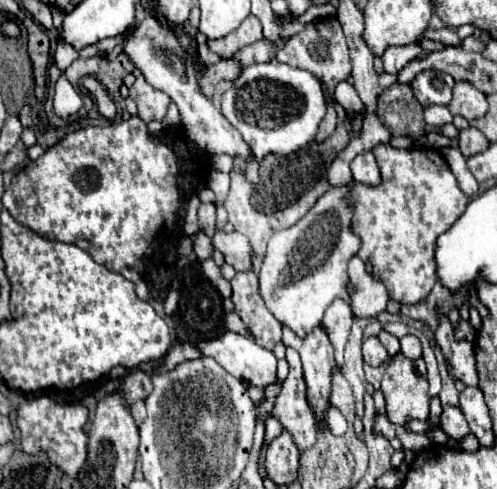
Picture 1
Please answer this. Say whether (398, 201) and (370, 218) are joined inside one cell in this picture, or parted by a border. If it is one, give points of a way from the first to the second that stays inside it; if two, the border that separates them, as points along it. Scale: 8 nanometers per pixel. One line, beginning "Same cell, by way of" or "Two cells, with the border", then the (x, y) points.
Same cell, by way of (393, 206), (367, 215)

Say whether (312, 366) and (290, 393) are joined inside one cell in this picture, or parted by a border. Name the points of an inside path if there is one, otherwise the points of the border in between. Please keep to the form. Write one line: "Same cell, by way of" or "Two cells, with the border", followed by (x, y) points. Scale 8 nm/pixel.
Two cells, with the border (287, 347), (294, 348), (302, 360), (302, 371), (304, 372), (306, 382), (306, 397), (315, 418)

